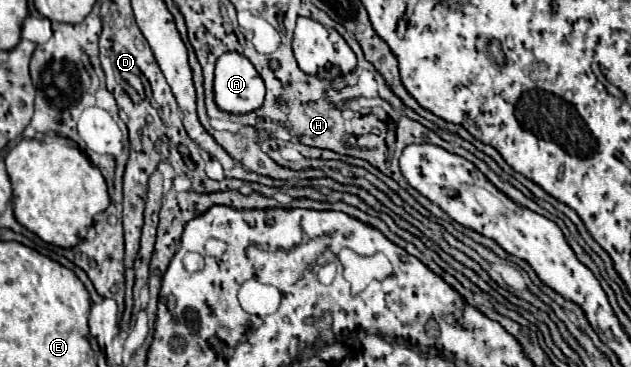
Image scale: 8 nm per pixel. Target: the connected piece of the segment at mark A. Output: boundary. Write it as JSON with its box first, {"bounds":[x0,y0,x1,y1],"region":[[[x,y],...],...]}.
{"bounds":[215,52,265,114],"region":[[[225,52],[215,66],[217,106],[231,114],[257,110],[265,98],[265,84],[251,60],[239,52]]]}

